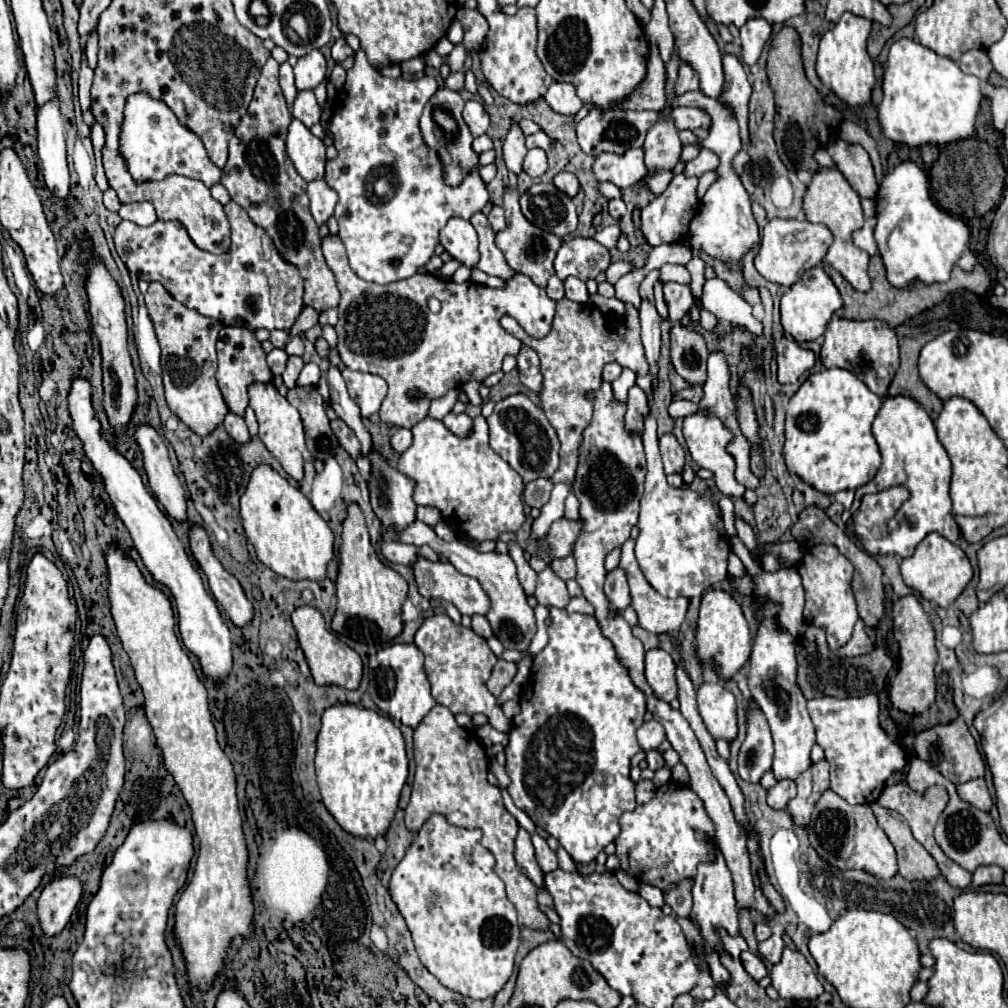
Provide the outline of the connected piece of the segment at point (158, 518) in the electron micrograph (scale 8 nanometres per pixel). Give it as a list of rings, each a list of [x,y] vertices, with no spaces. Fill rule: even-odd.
[[[82,378],[72,380],[72,390],[70,390],[70,398],[68,398],[72,428],[80,436],[80,440],[84,444],[84,452],[90,458],[92,466],[104,478],[106,492],[114,504],[120,520],[128,528],[144,566],[148,568],[148,572],[152,574],[152,578],[158,584],[166,586],[172,592],[174,602],[176,602],[176,612],[178,612],[180,638],[182,638],[184,646],[198,658],[204,676],[210,678],[214,682],[214,686],[218,688],[230,676],[230,670],[232,670],[230,630],[224,624],[214,598],[204,588],[198,570],[192,566],[178,536],[174,534],[172,524],[168,522],[166,514],[158,508],[156,500],[146,492],[140,474],[132,468],[132,464],[128,460],[124,460],[116,452],[116,448],[112,444],[108,444],[102,438],[100,422],[96,420],[96,412],[90,402],[90,392],[92,392],[92,388],[90,388],[88,380],[82,380]]]

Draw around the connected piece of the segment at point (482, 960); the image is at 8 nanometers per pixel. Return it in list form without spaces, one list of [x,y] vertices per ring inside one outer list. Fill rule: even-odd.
[[[432,814],[416,832],[388,884],[390,896],[408,924],[422,964],[440,980],[442,986],[474,1000],[496,996],[496,992],[502,990],[514,972],[514,956],[520,944],[516,910],[506,898],[504,882],[494,872],[494,856],[480,844],[480,838],[480,830],[452,826],[442,814]]]

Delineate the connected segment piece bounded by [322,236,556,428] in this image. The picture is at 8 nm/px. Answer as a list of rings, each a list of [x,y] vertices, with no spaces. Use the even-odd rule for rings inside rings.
[[[326,236],[322,252],[342,294],[338,306],[340,320],[334,326],[338,332],[338,354],[346,368],[378,374],[388,382],[388,394],[380,408],[380,418],[386,424],[412,428],[428,416],[430,400],[442,398],[448,390],[470,380],[482,382],[502,368],[506,354],[516,356],[522,342],[500,326],[504,314],[514,314],[534,338],[543,338],[550,332],[556,302],[524,274],[516,274],[502,290],[474,282],[456,284],[434,274],[414,274],[408,280],[380,286],[358,278],[350,270],[344,244],[338,236]],[[430,296],[442,302],[438,314],[426,308]],[[414,388],[424,394],[420,402],[410,402],[408,398],[408,392]]]

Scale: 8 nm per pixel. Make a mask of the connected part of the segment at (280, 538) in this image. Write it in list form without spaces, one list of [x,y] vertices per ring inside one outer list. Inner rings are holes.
[[[268,464],[254,468],[240,498],[240,516],[262,564],[290,580],[324,580],[326,566],[334,556],[332,530],[310,500]]]

